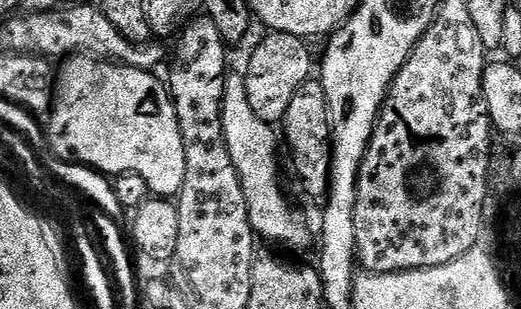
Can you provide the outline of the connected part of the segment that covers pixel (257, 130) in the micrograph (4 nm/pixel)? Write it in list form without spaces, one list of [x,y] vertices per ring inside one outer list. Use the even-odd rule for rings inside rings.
[[[238,72],[229,73],[228,77],[224,79],[224,103],[222,104],[222,132],[226,136],[226,148],[230,148],[230,160],[234,164],[234,168],[238,172],[238,180],[242,184],[242,188],[244,189],[244,193],[248,195],[248,201],[250,203],[250,210],[252,213],[252,228],[256,231],[257,235],[261,239],[269,238],[272,242],[297,242],[298,245],[304,246],[308,242],[307,234],[308,234],[308,226],[306,223],[300,219],[300,214],[296,210],[291,210],[288,207],[288,202],[286,199],[280,195],[280,166],[276,163],[276,138],[278,142],[278,134],[275,129],[271,125],[266,123],[262,123],[261,120],[258,120],[257,114],[253,113],[253,109],[250,108],[249,105],[249,97],[246,96],[246,84],[244,83],[244,74]]]

